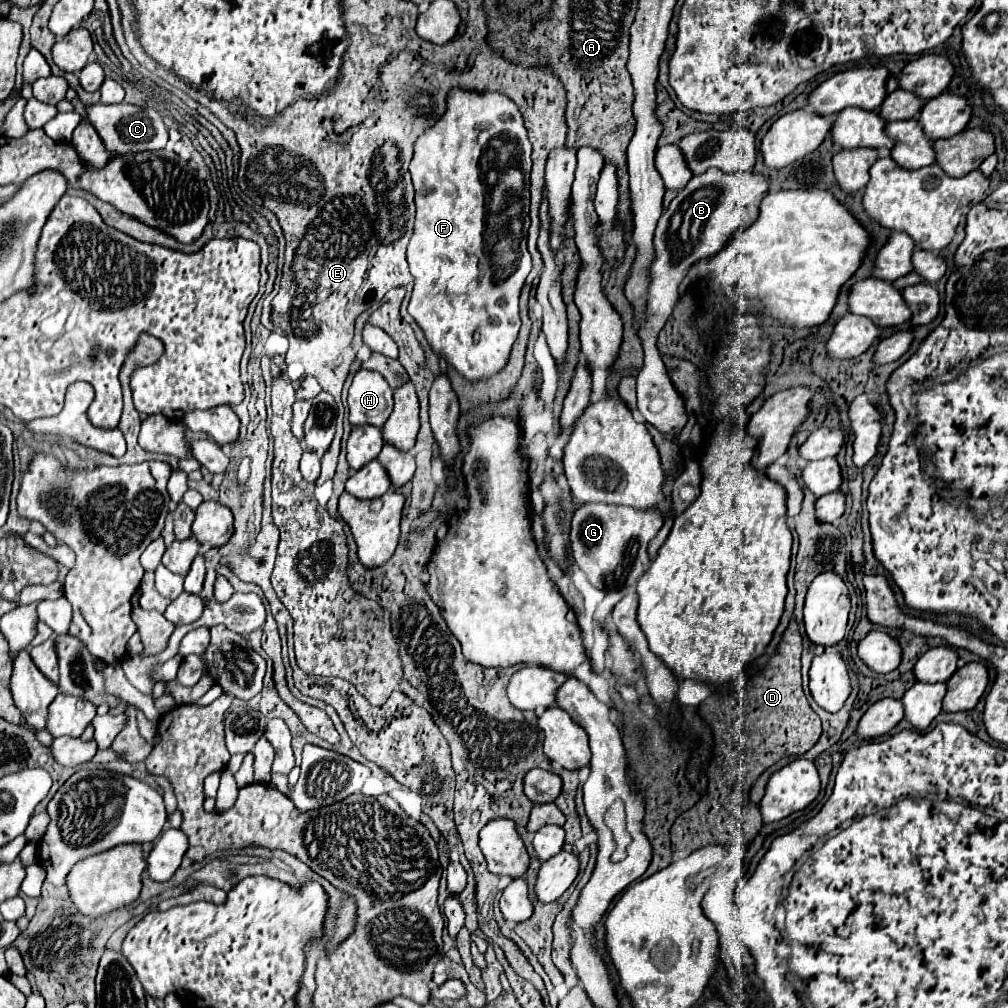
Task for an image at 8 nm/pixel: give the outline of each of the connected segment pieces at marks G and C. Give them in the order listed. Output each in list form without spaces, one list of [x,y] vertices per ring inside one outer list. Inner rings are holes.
[[[582,504],[572,518],[572,556],[588,582],[604,592],[630,590],[650,564],[648,546],[662,528],[658,510],[638,512],[614,504]]]
[[[94,104],[86,108],[86,118],[94,124],[96,132],[106,144],[106,150],[112,154],[126,154],[126,152],[142,152],[142,150],[160,150],[168,142],[168,130],[160,118],[160,114],[152,108],[142,108],[134,104]]]

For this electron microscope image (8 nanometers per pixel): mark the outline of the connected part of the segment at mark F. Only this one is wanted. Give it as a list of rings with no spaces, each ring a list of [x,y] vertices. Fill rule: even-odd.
[[[452,90],[448,96],[448,108],[446,114],[436,122],[436,126],[432,130],[426,130],[414,144],[414,158],[410,162],[410,174],[412,174],[412,182],[414,182],[414,190],[416,190],[416,224],[414,224],[414,234],[410,238],[408,244],[408,264],[410,264],[410,272],[414,276],[414,290],[412,290],[412,298],[408,304],[408,314],[416,320],[416,324],[422,328],[430,348],[434,354],[438,354],[440,358],[444,356],[444,360],[454,366],[454,370],[466,378],[468,382],[482,382],[492,378],[494,374],[498,374],[510,356],[512,344],[518,338],[518,330],[520,330],[520,314],[518,314],[518,296],[520,290],[524,286],[524,280],[528,276],[528,272],[532,270],[532,260],[530,256],[522,256],[522,240],[524,238],[510,238],[510,244],[504,242],[502,238],[496,238],[494,234],[488,236],[488,198],[492,196],[492,186],[488,186],[488,176],[498,176],[496,182],[500,182],[500,176],[504,176],[510,170],[510,162],[508,160],[524,160],[528,162],[528,166],[524,164],[522,178],[524,178],[524,186],[522,192],[516,194],[516,198],[520,198],[520,210],[528,210],[530,206],[530,184],[528,184],[528,174],[530,174],[530,142],[526,136],[526,128],[522,122],[522,114],[518,110],[518,106],[506,98],[504,94],[494,94],[494,92],[464,92],[464,90]]]

